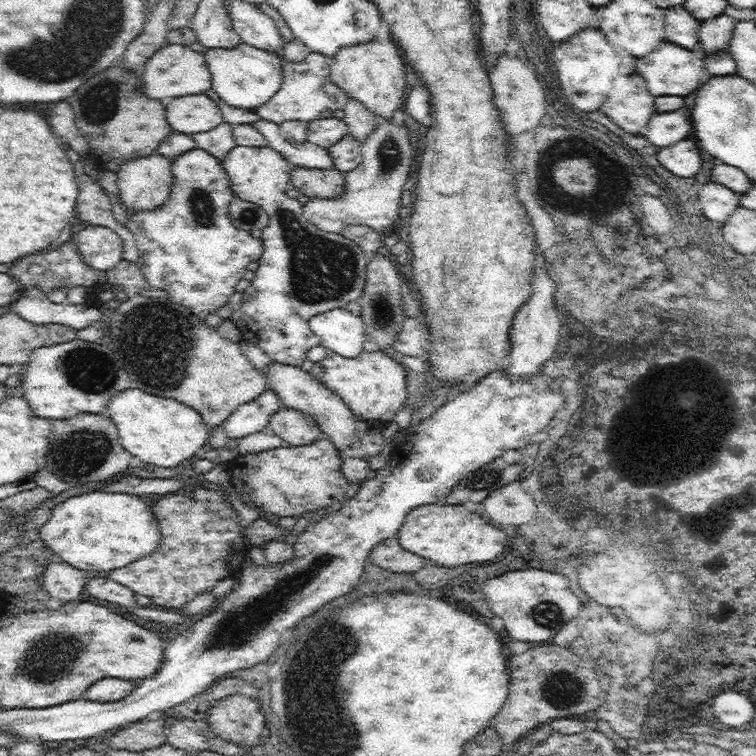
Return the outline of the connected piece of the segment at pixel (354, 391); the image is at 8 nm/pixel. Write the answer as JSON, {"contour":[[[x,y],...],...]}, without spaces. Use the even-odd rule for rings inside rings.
{"contour":[[[363,350],[356,358],[346,358],[334,351],[316,362],[309,373],[322,385],[333,390],[350,407],[357,420],[392,421],[407,398],[406,369],[384,350]]]}

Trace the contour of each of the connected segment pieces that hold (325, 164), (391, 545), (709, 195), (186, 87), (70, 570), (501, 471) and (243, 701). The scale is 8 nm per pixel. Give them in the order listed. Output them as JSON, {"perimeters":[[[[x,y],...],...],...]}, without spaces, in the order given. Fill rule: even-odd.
{"perimeters":[[[[258,120],[251,125],[257,128],[264,139],[268,141],[267,146],[284,156],[290,166],[335,169],[327,149],[307,141],[302,144],[295,143],[280,132],[278,124],[268,120]]],[[[397,535],[380,541],[369,554],[368,566],[381,567],[394,574],[418,572],[425,564],[424,558],[400,546]]],[[[704,184],[700,188],[698,200],[702,204],[702,212],[716,222],[726,223],[730,214],[732,214],[739,206],[741,194],[726,188],[723,184]]],[[[170,44],[159,48],[142,66],[142,92],[154,100],[170,100],[187,95],[204,94],[212,90],[212,76],[204,55],[182,44]]],[[[63,561],[44,568],[43,584],[49,596],[64,603],[79,601],[91,573],[74,568]]],[[[498,457],[465,475],[445,496],[444,502],[452,505],[462,505],[468,500],[481,503],[493,490],[516,481],[521,472],[520,465],[508,464]]],[[[240,693],[213,702],[204,724],[216,734],[250,749],[262,742],[262,729],[268,712],[261,709],[257,699]]]]}

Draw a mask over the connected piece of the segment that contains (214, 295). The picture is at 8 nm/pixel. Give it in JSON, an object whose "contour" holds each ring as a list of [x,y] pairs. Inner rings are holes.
{"contour":[[[196,147],[176,156],[171,162],[171,169],[173,181],[168,200],[155,210],[129,213],[127,227],[138,245],[140,260],[136,266],[148,281],[148,289],[166,290],[174,303],[188,306],[192,313],[204,320],[228,302],[235,292],[234,287],[244,278],[246,266],[262,256],[262,241],[252,237],[248,230],[240,230],[230,222],[228,205],[235,196],[220,160]]]}

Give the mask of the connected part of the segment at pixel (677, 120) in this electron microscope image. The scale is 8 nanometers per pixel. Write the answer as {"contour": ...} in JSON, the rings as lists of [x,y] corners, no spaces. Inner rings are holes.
{"contour":[[[678,110],[678,112],[664,112],[664,114],[656,114],[648,122],[646,138],[654,146],[664,148],[664,146],[671,146],[671,144],[688,138],[692,128],[691,119],[683,114],[681,110]]]}

